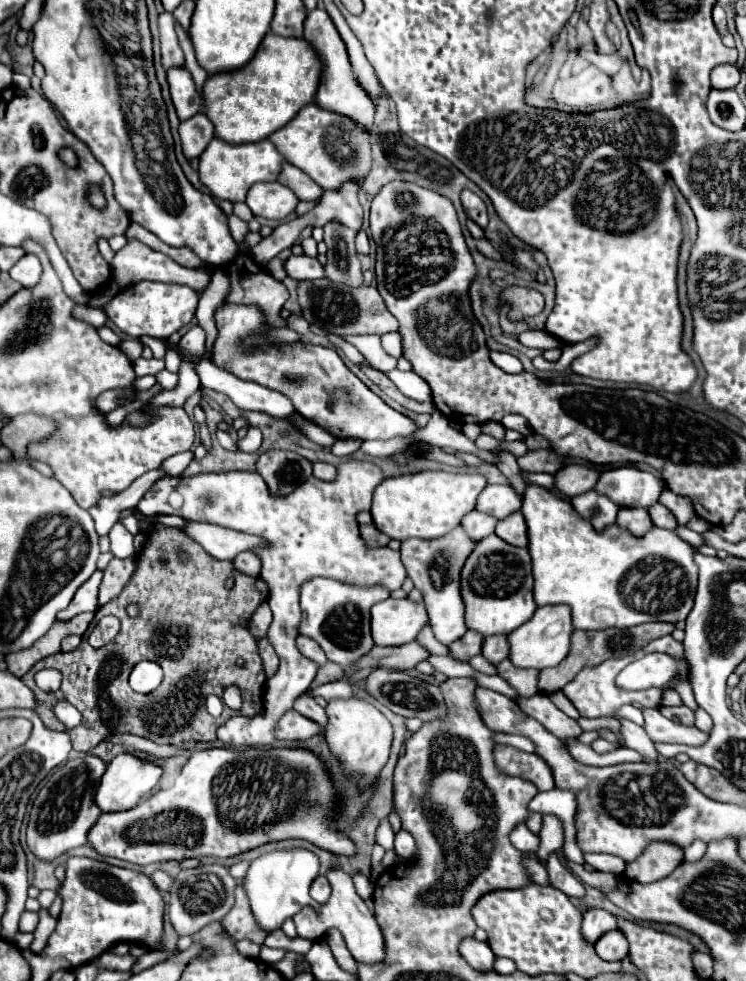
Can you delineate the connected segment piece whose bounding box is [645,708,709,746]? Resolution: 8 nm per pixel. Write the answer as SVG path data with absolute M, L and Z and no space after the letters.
M645 708L645 732L653 742L687 744L687 746L701 746L709 738L707 732L701 732L695 726L681 726L663 718L657 708Z

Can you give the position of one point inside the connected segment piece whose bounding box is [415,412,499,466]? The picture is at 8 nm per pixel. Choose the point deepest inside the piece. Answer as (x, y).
(438, 432)

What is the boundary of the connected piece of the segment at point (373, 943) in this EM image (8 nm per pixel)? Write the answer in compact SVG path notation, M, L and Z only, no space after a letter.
M333 868L327 872L327 878L331 882L331 898L329 902L321 904L319 910L313 906L305 906L299 914L293 916L293 922L297 926L297 934L301 938L311 938L311 940L319 940L321 936L325 936L327 928L337 928L347 942L349 952L353 954L353 958L361 964L379 964L385 958L385 938L373 918L373 912L367 908L367 904L357 896L353 880L349 874L345 874L341 868Z

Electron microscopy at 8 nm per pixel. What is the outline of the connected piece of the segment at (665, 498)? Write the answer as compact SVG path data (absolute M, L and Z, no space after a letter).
M663 490L661 498L659 498L661 504L665 504L679 520L679 524L687 524L693 516L695 516L695 508L693 508L693 502L687 498L687 496L679 496L679 494L673 494L671 490Z

